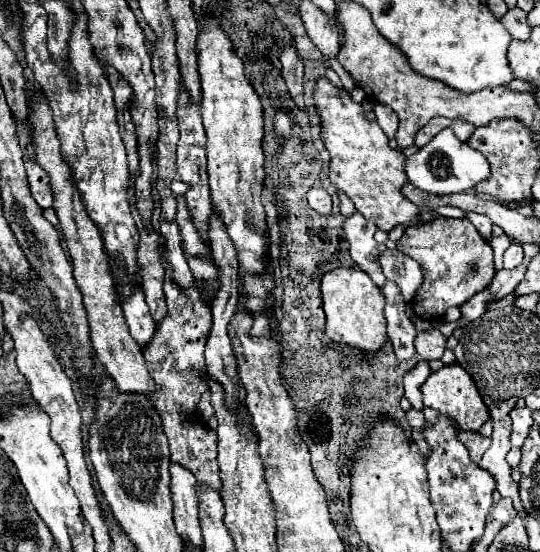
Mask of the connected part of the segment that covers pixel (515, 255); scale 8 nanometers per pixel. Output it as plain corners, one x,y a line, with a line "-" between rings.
511,243
511,247
505,251
505,257
503,257
505,269
515,269
521,263
523,263
523,247
517,243

